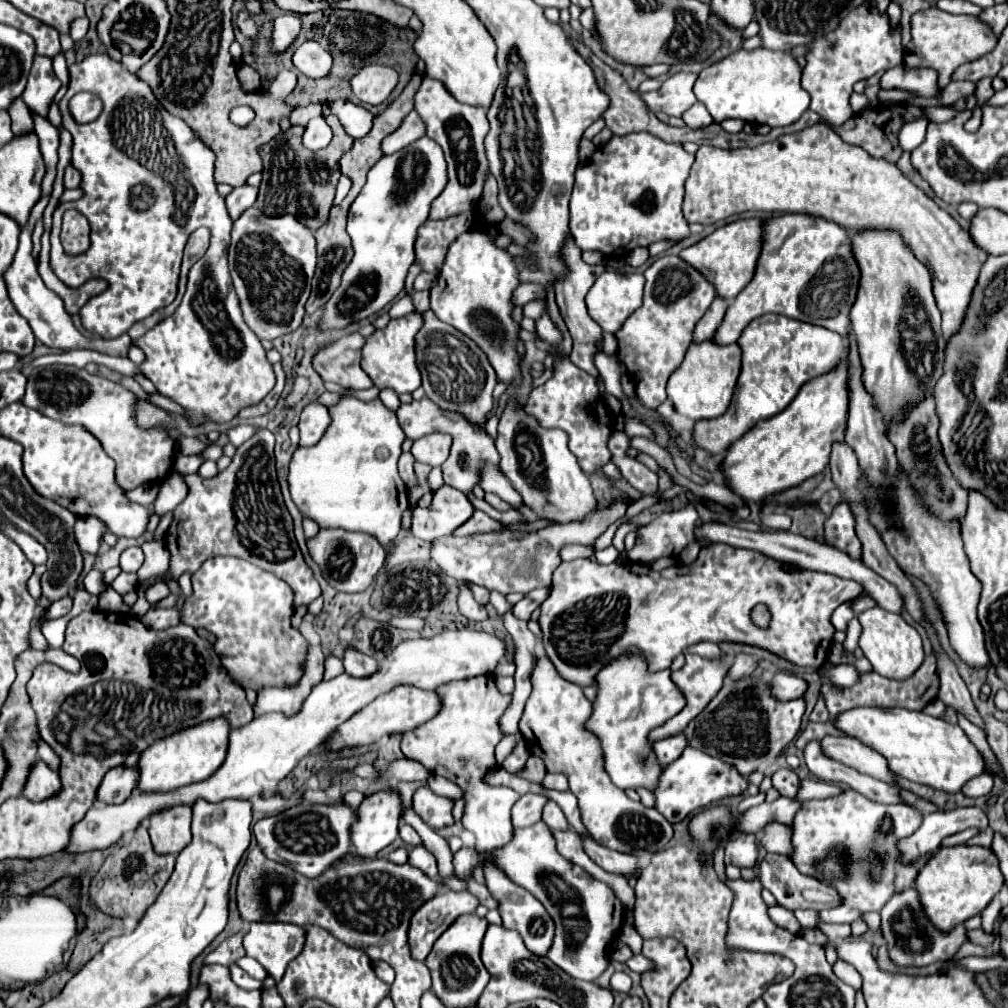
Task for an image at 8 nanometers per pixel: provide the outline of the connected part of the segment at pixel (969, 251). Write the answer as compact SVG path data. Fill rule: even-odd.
M815 124L795 134L779 136L775 142L761 144L757 148L737 148L737 150L721 150L713 146L701 146L695 154L695 164L691 168L691 176L685 182L685 218L689 222L715 224L725 220L727 216L741 212L769 212L769 214L815 214L827 220L837 222L849 232L863 230L895 230L901 234L911 252L929 268L933 278L933 296L937 308L941 310L941 330L945 342L951 340L953 334L961 330L965 320L965 308L969 308L969 296L973 296L973 288L977 286L977 276L981 264L985 264L987 256L973 242L971 234L959 226L945 210L941 210L921 188L917 188L911 180L907 180L897 166L887 160L875 160L863 148L845 144L833 130L823 124Z

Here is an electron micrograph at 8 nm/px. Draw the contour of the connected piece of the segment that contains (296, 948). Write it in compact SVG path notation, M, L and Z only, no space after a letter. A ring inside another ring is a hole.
M265 922L251 924L245 934L247 956L255 958L277 982L281 980L287 964L297 958L305 946L305 930L295 924Z

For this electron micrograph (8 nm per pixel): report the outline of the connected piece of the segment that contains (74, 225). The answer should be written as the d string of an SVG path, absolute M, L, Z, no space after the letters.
M67 210L63 216L61 244L67 254L81 254L89 248L89 222L77 210Z

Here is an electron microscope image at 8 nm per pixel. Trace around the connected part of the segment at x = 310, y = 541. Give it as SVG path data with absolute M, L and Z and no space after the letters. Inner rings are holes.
M321 528L317 536L307 538L307 548L311 558L323 572L323 578L341 592L363 592L371 586L375 574L385 562L385 548L375 536L365 536L359 532L345 530L327 530Z

